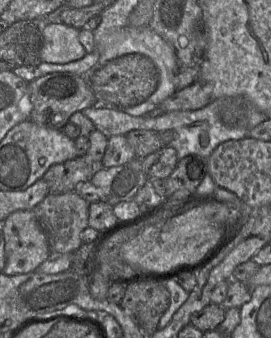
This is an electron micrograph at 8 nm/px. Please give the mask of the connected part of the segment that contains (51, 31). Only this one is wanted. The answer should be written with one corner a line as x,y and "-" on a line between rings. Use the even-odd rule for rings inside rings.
45,22
42,33
42,62
65,64
80,60
87,54
79,40
80,29
60,22

